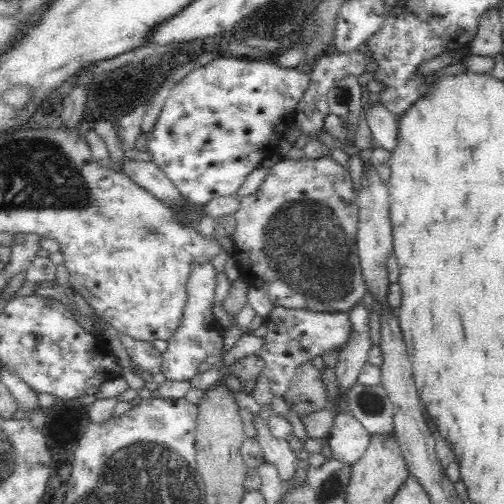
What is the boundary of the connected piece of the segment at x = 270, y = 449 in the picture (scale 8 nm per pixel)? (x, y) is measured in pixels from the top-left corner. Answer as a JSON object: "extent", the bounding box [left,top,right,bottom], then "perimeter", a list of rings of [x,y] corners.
{"extent":[251,405,298,482],"perimeter":[[[262,405],[260,410],[252,415],[251,423],[256,430],[253,437],[258,440],[266,462],[275,464],[280,479],[290,482],[298,470],[298,457],[290,450],[288,442],[272,435],[269,425],[272,415],[270,405]]]}

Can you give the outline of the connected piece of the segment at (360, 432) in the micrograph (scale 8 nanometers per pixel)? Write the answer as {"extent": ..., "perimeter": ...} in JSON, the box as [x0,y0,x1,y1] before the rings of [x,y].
{"extent":[326,411,369,465],"perimeter":[[[347,411],[337,413],[326,439],[333,458],[353,465],[368,448],[369,436],[363,424]]]}

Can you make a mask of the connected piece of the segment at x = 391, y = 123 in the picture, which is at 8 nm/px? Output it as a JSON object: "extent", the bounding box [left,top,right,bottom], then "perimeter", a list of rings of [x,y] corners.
{"extent":[363,102,398,152],"perimeter":[[[382,102],[363,105],[363,113],[371,130],[373,141],[378,147],[392,152],[398,144],[398,120]]]}

